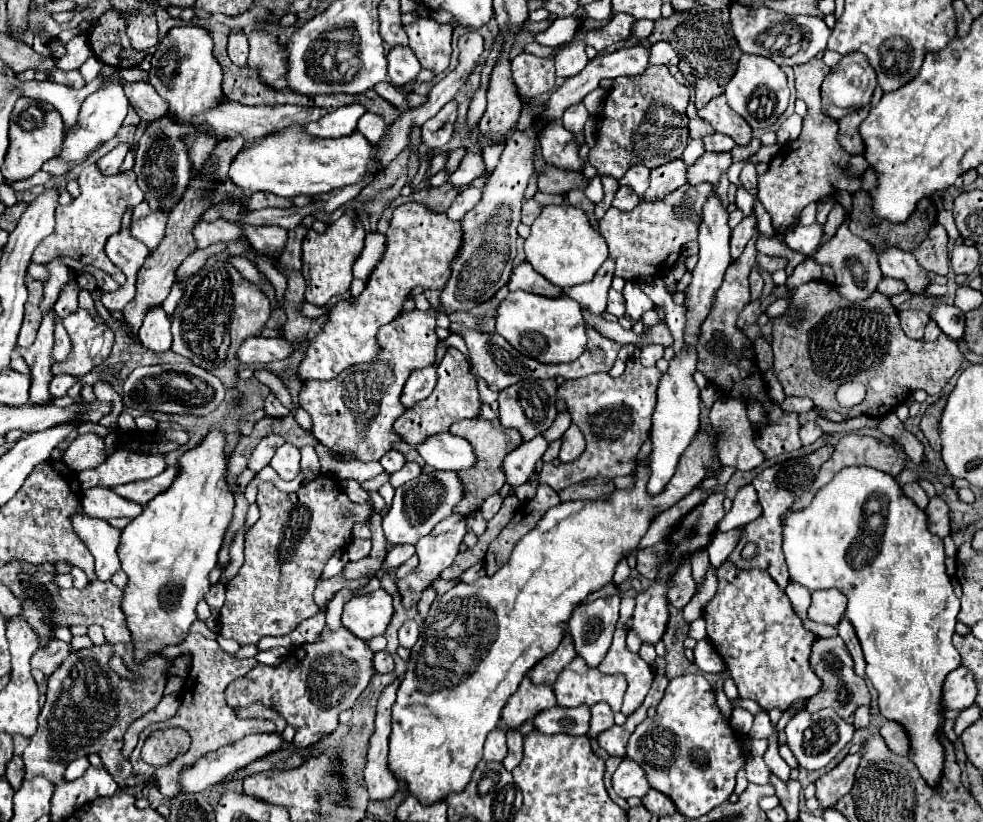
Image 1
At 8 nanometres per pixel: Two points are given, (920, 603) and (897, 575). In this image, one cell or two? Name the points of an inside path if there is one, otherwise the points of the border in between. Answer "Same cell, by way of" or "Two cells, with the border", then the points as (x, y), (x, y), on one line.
Same cell, by way of (905, 592)

